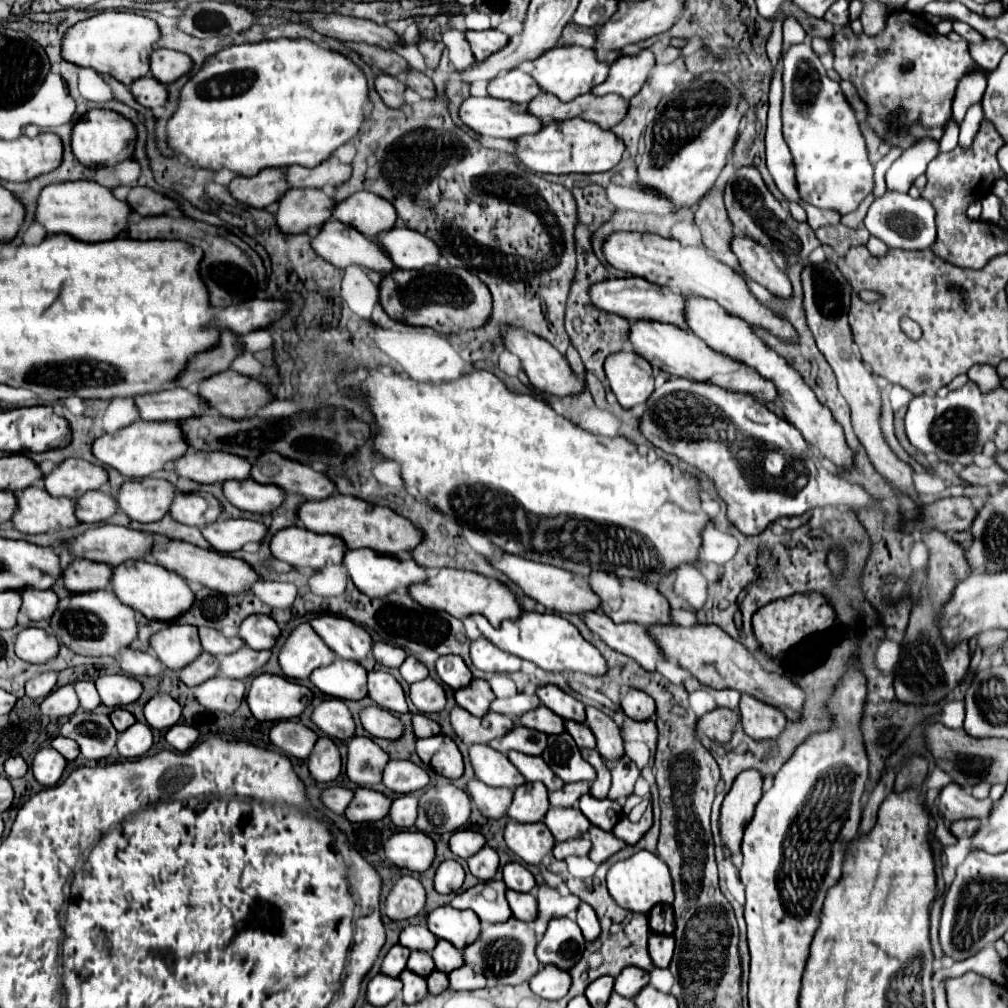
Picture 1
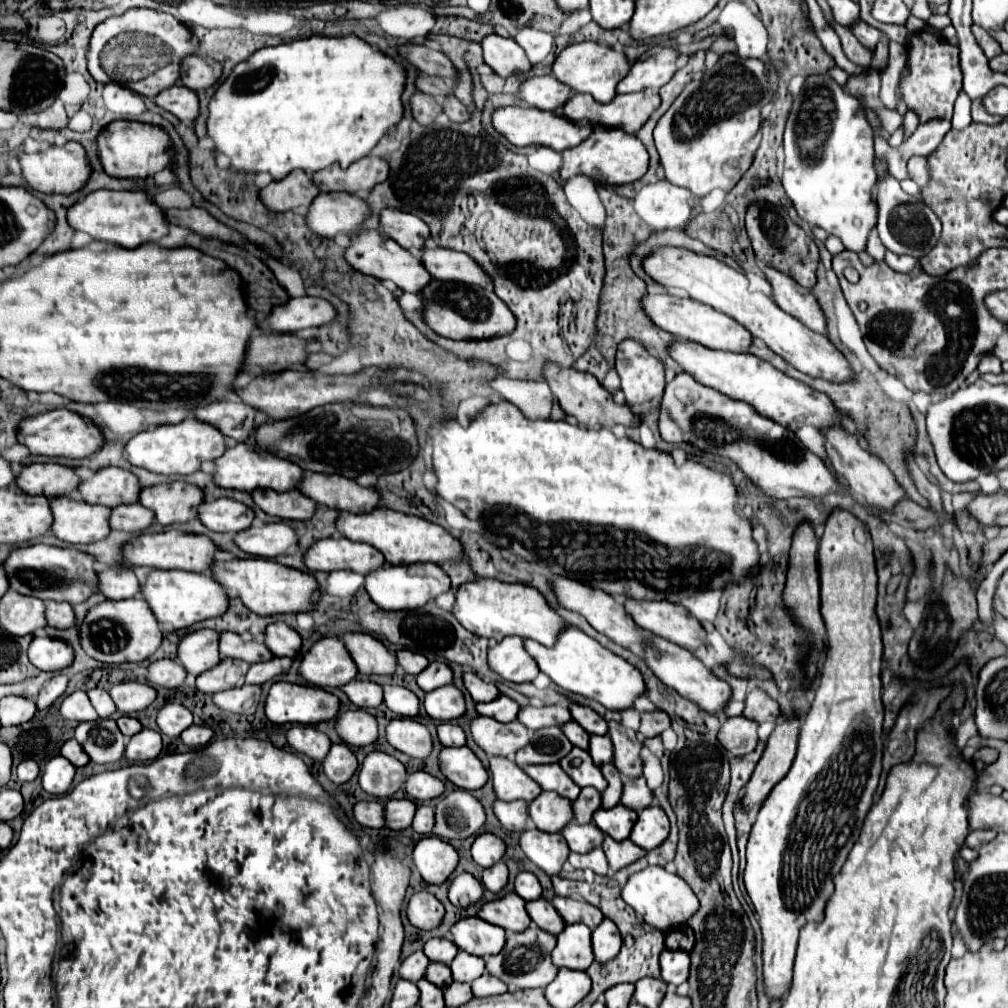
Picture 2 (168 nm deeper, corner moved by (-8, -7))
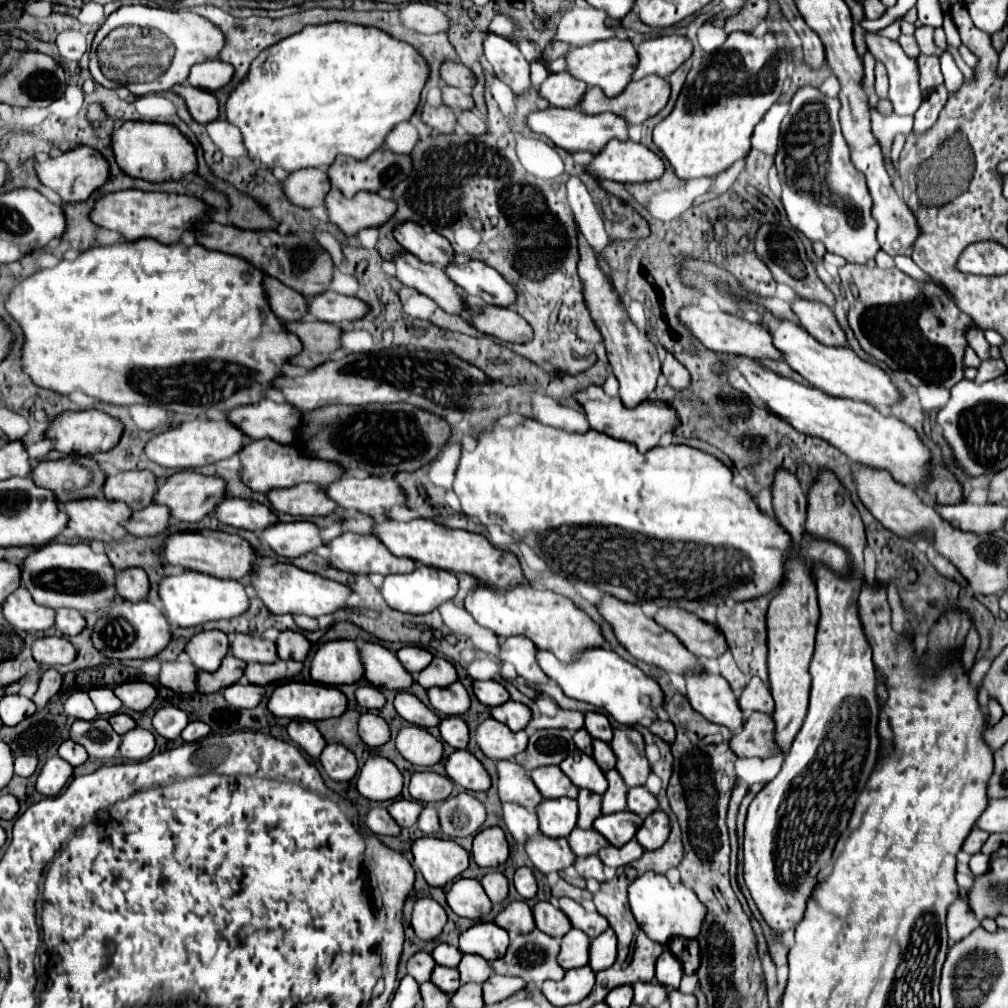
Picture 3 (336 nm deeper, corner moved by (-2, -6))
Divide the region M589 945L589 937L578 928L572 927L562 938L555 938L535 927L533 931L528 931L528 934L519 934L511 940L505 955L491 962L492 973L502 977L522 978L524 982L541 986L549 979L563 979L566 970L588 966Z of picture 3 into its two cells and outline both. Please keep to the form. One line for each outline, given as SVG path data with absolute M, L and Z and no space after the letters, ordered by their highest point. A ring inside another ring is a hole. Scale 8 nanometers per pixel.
M535 927L533 931L528 931L528 934L519 934L517 938L511 940L505 955L491 962L492 973L502 977L522 978L524 982L533 982L537 986L541 986L549 979L556 981L563 979L566 970L563 970L557 962L560 944L560 938L544 934L543 931Z
M572 927L560 938L560 952L557 962L563 970L588 966L590 939L578 928Z

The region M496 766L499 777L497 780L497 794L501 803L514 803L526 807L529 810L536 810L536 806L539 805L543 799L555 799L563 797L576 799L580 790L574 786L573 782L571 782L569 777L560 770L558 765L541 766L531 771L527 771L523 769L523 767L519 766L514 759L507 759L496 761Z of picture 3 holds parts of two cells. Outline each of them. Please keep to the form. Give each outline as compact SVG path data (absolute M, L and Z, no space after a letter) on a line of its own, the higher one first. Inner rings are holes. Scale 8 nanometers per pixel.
M514 759L496 761L497 774L497 794L501 803L514 803L526 807L529 810L536 810L536 806L542 802L541 796L537 786L533 784L528 771L519 766Z
M558 765L541 766L528 771L528 774L543 799L577 798L580 789L574 786Z

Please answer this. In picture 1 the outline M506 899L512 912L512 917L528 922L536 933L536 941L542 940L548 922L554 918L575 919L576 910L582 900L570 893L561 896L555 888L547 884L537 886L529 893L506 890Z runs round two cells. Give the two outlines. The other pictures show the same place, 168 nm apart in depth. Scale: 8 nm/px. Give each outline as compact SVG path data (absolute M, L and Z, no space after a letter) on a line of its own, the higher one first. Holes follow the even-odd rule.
M547 884L537 886L537 916L531 923L533 931L536 933L536 941L542 940L545 934L548 922L554 918L575 919L576 910L582 904L582 900L570 893L567 896L561 896L555 888L549 888Z
M506 890L506 899L512 912L512 917L532 923L537 916L536 891L529 893L515 892Z

